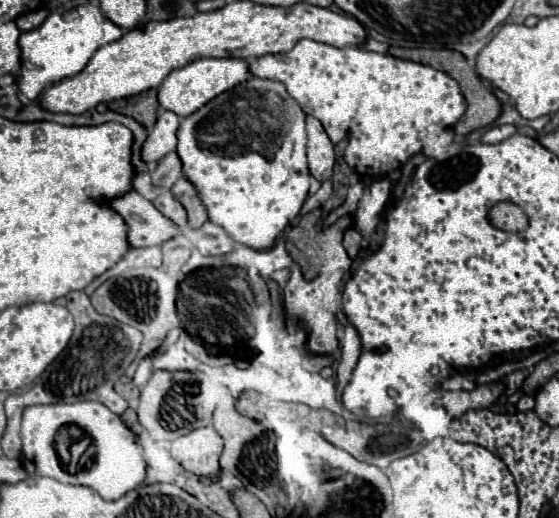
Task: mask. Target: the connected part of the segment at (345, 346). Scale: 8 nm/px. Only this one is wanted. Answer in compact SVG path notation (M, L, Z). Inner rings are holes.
M346 326L342 336L340 336L340 350L342 350L342 360L338 366L338 400L342 394L342 388L346 386L346 382L350 380L350 374L356 366L356 360L360 356L360 338L358 332L352 326Z

